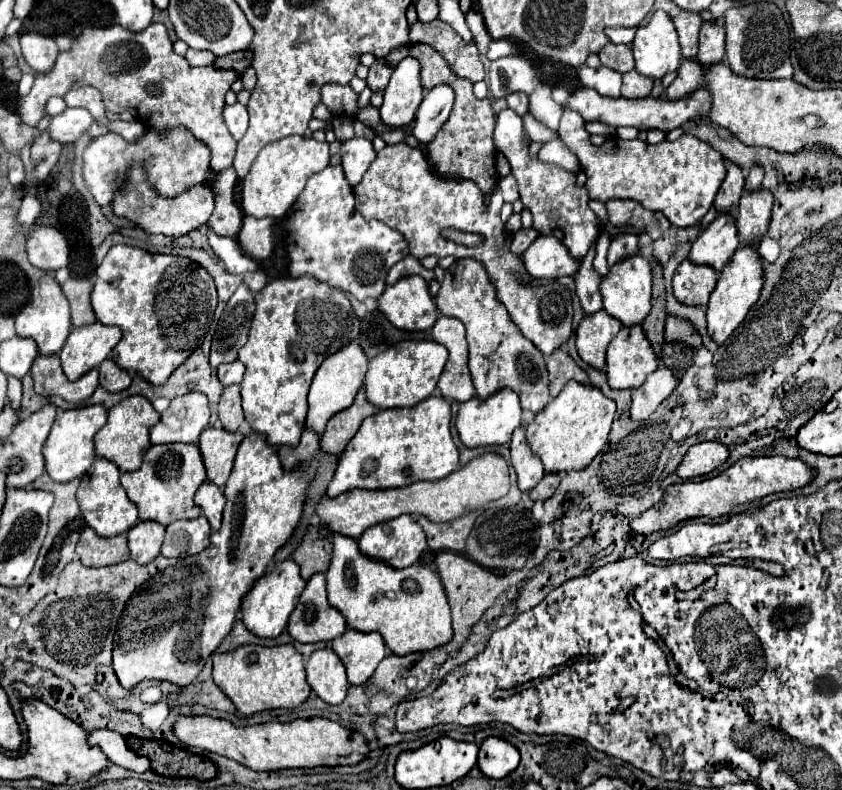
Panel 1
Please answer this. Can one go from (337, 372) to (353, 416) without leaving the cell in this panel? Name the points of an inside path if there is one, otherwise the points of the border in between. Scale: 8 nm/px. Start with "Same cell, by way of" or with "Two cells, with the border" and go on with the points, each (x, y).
Two cells, with the border (321, 436), (326, 430), (327, 422), (334, 415), (340, 413), (340, 411), (351, 407), (354, 404), (358, 391), (363, 388)

